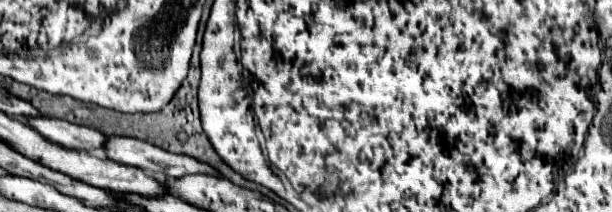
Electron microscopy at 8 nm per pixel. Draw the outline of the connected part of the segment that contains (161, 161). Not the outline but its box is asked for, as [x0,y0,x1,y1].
[104,137,220,179]

